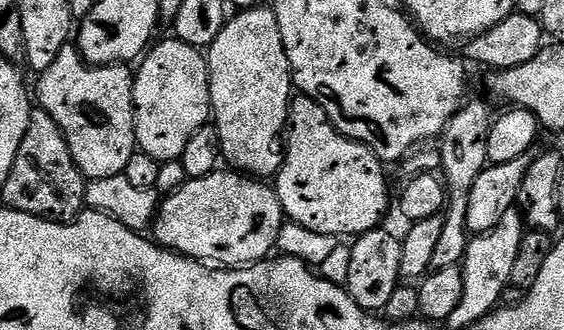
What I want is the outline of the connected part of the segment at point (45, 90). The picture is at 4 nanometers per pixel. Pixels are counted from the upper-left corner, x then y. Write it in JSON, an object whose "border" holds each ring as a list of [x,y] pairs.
{"border":[[[67,44],[60,52],[60,56],[56,56],[55,63],[52,68],[41,71],[37,75],[38,78],[38,98],[36,94],[36,102],[41,109],[48,112],[48,116],[52,116],[52,120],[56,120],[56,124],[60,128],[60,132],[64,132],[68,148],[72,152],[72,160],[76,160],[76,164],[80,168],[80,172],[88,180],[114,177],[117,174],[126,173],[126,165],[128,160],[132,160],[132,156],[136,152],[136,143],[134,141],[134,74],[131,67],[126,64],[117,66],[91,66],[89,62],[83,58],[82,53],[78,51],[77,45]]]}

